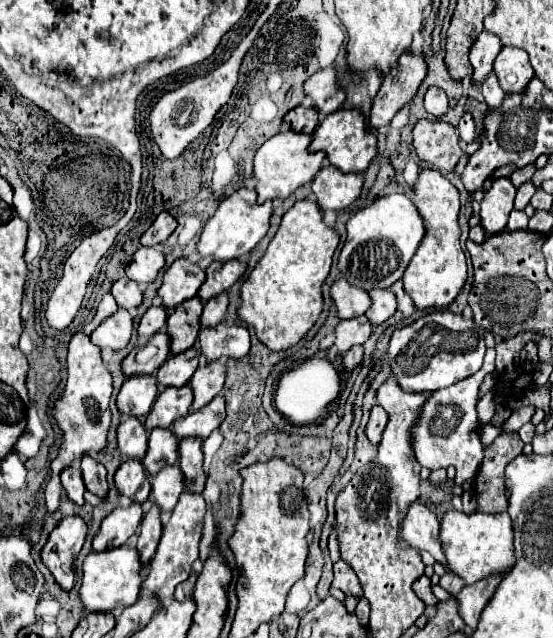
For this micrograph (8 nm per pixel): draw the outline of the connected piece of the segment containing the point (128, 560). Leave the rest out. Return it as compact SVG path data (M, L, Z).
M119 546L107 552L91 552L83 562L83 584L79 590L85 612L111 612L115 608L127 608L139 598L141 588L141 562L135 548Z

